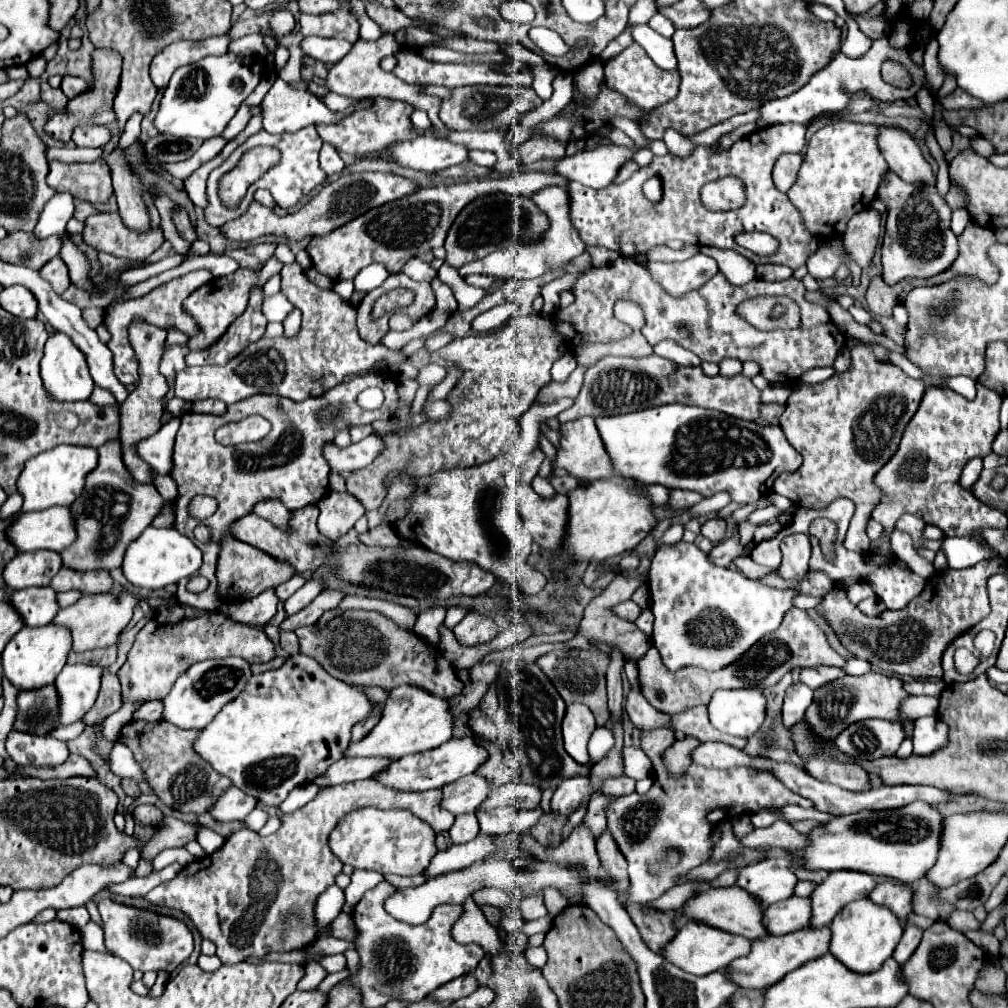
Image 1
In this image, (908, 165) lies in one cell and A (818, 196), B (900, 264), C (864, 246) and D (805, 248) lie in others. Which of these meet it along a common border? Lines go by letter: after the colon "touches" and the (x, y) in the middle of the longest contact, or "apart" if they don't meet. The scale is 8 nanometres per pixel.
A: touches (880, 149)
B: touches (908, 181)
C: apart
D: apart

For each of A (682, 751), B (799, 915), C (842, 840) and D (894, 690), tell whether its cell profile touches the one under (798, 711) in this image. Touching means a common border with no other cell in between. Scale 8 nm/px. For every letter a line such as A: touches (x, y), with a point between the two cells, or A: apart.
A: apart
B: apart
C: apart
D: touches (809, 704)

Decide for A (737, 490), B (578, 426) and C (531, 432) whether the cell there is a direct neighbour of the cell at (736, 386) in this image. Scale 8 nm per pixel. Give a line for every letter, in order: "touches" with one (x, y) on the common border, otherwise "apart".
A: touches (680, 403)
B: touches (579, 417)
C: touches (566, 409)

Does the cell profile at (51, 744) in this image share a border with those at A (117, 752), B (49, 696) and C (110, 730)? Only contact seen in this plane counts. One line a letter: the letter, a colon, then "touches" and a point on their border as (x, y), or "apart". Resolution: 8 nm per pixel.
A: apart
B: touches (30, 732)
C: apart

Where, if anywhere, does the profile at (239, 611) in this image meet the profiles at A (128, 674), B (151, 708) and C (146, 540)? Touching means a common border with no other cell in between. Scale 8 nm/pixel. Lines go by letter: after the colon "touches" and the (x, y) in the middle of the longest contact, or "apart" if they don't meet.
A: touches (238, 622)
B: apart
C: apart

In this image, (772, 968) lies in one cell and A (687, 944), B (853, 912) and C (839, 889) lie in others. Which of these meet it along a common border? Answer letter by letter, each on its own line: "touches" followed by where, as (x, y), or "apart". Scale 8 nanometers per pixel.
A: touches (740, 957)
B: touches (830, 938)
C: touches (818, 928)

